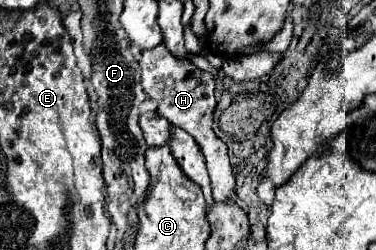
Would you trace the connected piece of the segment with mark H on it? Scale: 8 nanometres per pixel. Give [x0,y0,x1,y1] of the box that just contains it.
[139,43,235,201]

